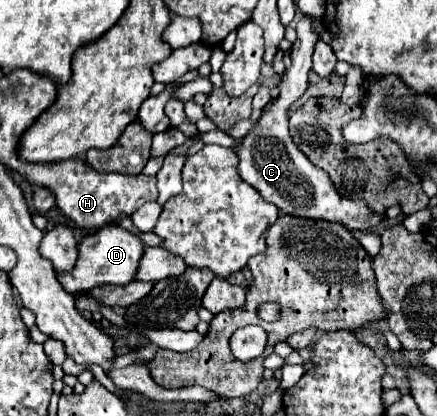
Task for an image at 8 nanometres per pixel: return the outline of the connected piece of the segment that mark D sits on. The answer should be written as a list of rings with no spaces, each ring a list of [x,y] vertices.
[[[110,223],[104,229],[98,229],[94,233],[88,233],[86,237],[82,237],[78,243],[78,259],[76,259],[74,269],[68,273],[56,273],[56,277],[58,277],[60,285],[64,285],[64,289],[72,295],[76,295],[80,291],[90,291],[94,287],[108,285],[108,283],[128,285],[136,277],[136,267],[140,263],[144,247],[146,245],[136,235]]]

